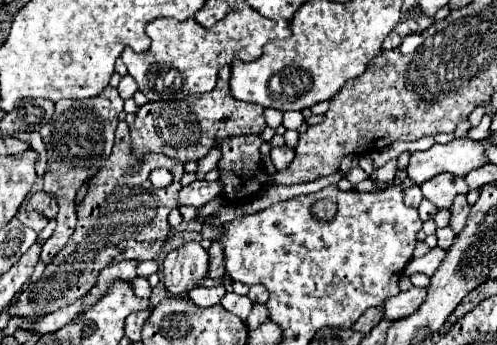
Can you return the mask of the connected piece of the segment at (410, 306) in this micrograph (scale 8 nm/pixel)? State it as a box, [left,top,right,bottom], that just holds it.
[382,288,426,320]

